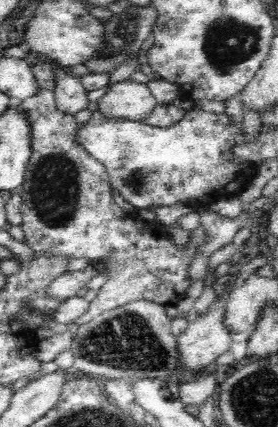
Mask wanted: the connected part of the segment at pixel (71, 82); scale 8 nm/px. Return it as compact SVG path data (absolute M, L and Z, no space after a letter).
M38 55L39 61L47 63L53 68L54 79L57 80L55 85L55 99L58 110L64 114L75 115L83 109L87 109L89 100L87 100L87 90L83 87L81 80L73 74L65 72L60 64L46 55Z

